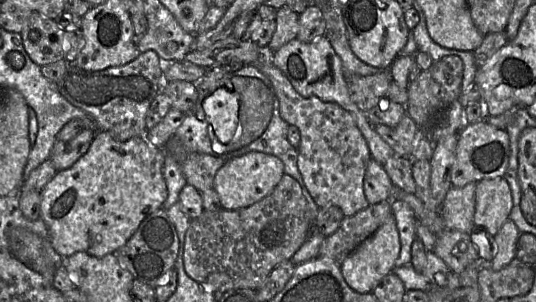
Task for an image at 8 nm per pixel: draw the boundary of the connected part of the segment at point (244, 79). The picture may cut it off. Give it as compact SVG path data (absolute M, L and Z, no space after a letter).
M244 66L219 80L199 79L193 84L199 97L174 134L188 152L221 156L225 160L249 152L270 154L283 162L285 174L306 186L298 169L298 150L288 141L289 124L280 116L279 100L267 76L255 66Z

